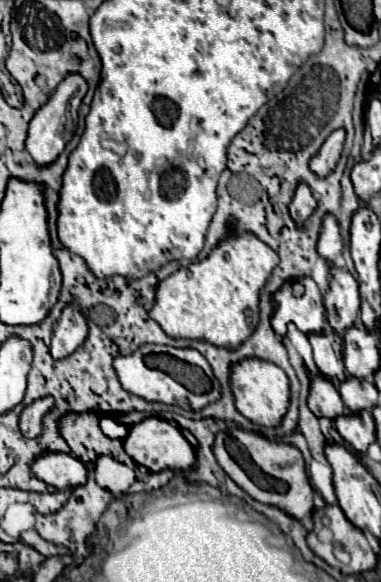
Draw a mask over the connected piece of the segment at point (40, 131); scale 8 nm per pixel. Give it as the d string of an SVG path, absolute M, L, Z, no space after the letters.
M69 74L51 94L49 102L37 110L33 120L29 122L27 130L27 140L25 140L25 150L31 154L33 162L37 166L49 166L57 160L57 156L63 152L67 142L73 138L75 128L77 128L77 110L87 92L87 82L79 74Z

